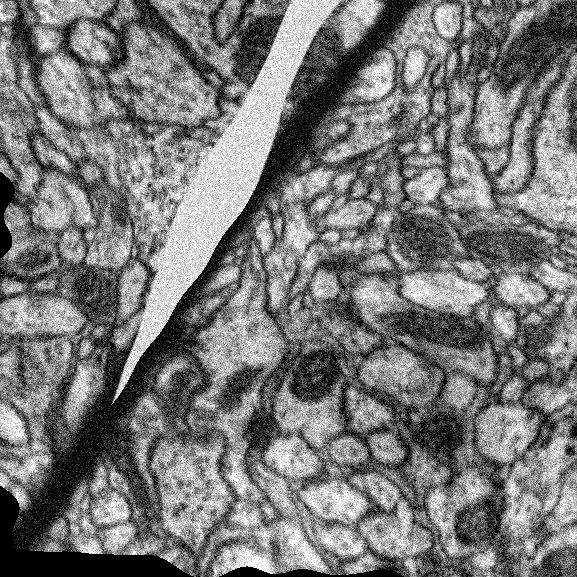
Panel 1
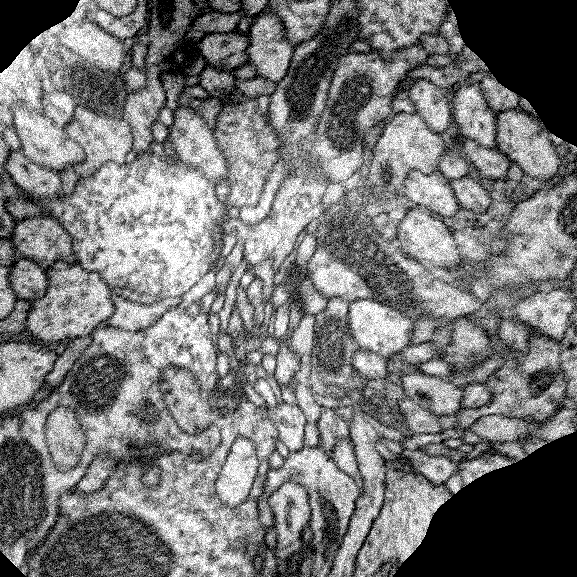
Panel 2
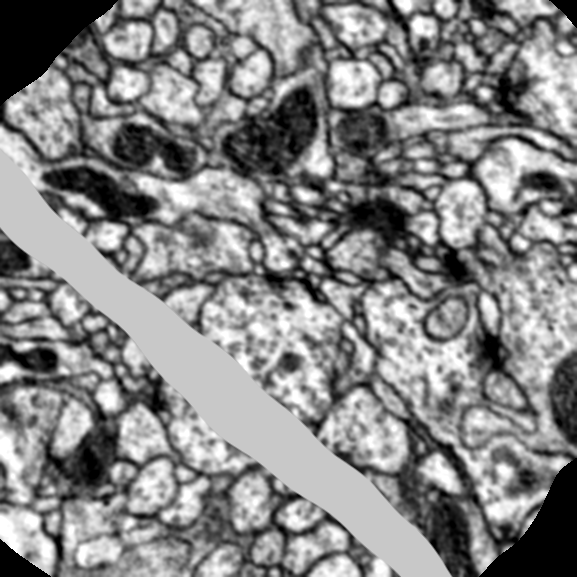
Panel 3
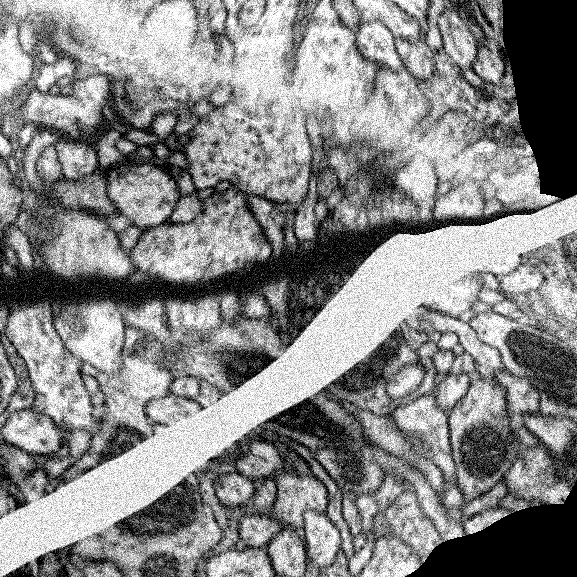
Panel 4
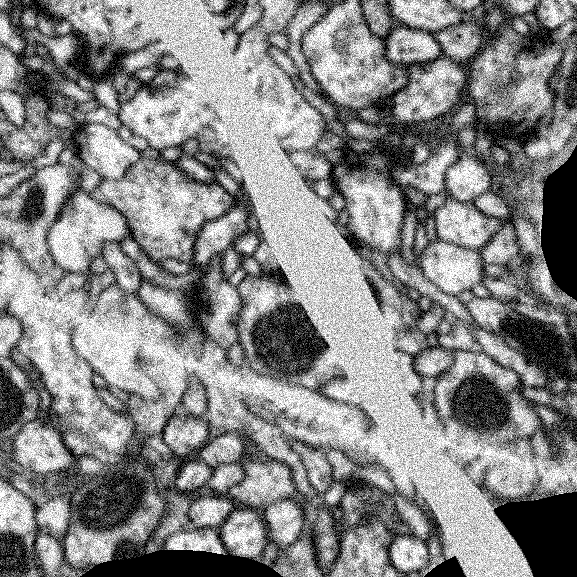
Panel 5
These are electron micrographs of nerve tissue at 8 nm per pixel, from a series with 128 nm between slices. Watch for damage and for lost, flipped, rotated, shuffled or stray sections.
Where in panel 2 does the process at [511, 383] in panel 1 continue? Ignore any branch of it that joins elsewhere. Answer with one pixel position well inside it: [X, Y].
[515, 333]

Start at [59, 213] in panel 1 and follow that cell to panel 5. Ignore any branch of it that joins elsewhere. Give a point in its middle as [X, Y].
[466, 180]

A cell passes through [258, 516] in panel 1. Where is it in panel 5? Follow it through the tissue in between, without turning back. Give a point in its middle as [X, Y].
[318, 467]

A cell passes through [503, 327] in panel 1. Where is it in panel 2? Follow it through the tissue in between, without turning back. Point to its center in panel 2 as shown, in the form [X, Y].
[412, 355]

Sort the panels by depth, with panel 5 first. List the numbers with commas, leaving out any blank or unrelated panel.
5, 4, 3, 2, 1

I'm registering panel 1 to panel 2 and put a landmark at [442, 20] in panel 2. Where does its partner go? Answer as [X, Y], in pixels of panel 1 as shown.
[226, 524]

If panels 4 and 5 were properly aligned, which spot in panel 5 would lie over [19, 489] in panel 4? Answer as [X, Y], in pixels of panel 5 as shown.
[38, 509]

